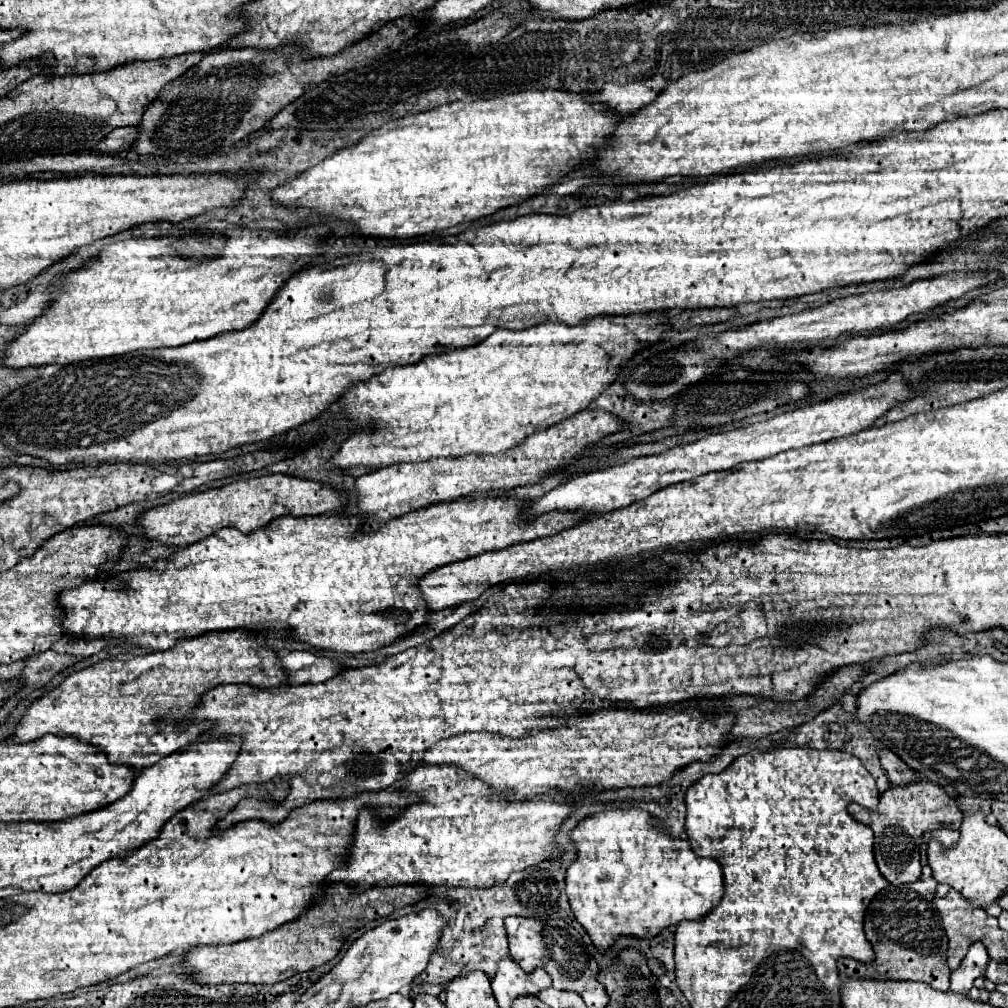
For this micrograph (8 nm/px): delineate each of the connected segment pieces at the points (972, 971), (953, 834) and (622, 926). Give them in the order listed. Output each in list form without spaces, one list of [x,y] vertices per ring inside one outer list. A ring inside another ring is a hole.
[[[974,942],[972,948],[968,950],[966,958],[962,964],[952,972],[950,976],[950,990],[962,996],[968,996],[970,988],[974,986],[974,980],[978,976],[984,976],[986,966],[988,966],[988,952],[980,942]]]
[[[941,828],[933,832],[928,832],[926,836],[928,836],[928,840],[930,840],[932,836],[934,836],[936,839],[941,839],[941,843],[946,848],[950,848],[957,843],[960,833],[957,830],[952,830],[950,828]],[[931,833],[934,833],[934,835]]]
[[[608,810],[590,816],[572,830],[578,860],[566,870],[566,894],[576,920],[584,926],[590,940],[600,952],[606,952],[620,936],[654,938],[662,930],[680,924],[682,920],[702,920],[722,900],[724,882],[716,860],[700,858],[692,852],[688,840],[662,834],[656,820],[644,810]]]

